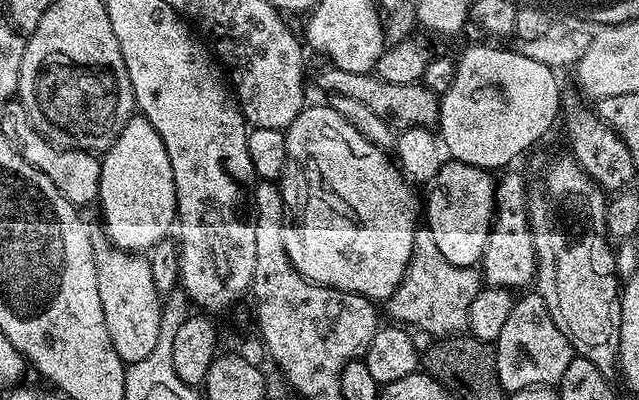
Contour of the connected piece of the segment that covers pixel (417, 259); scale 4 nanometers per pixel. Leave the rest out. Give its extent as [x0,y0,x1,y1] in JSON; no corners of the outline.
[386,228,482,336]

